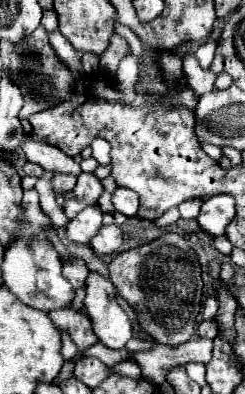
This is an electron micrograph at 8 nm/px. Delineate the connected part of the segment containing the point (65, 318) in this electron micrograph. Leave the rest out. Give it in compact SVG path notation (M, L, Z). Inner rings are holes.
M60 309L50 313L50 319L58 331L68 331L70 339L78 345L78 353L94 345L94 333L90 333L90 321L86 321L86 313L74 309Z

